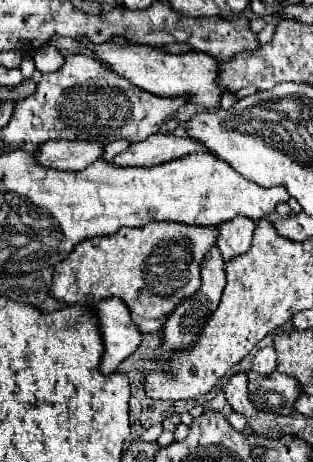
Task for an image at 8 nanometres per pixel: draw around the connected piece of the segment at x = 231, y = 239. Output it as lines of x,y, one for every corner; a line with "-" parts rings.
236,217
234,221
226,221
226,225
220,225
216,245
220,247
224,261
230,261
250,249
254,227
256,223
248,217

